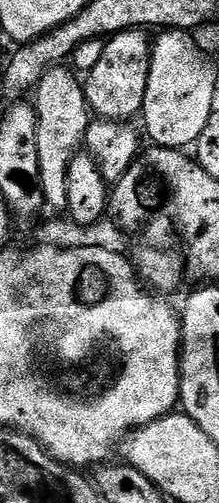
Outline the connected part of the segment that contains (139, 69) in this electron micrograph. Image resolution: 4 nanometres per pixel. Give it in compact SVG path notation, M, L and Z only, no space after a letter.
M143 30L117 32L106 41L97 66L86 73L87 105L100 120L131 122L142 113L145 90L149 86L152 41Z

